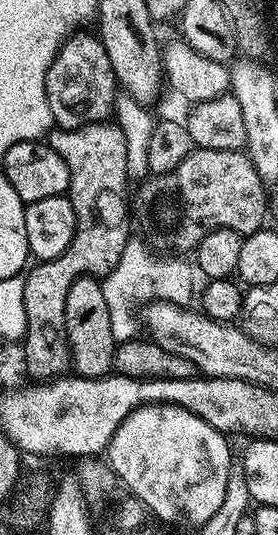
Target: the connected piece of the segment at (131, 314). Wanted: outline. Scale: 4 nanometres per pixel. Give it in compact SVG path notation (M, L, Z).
M129 239L127 246L122 250L122 258L118 258L118 266L114 266L114 270L110 270L110 274L102 280L102 294L105 295L110 313L111 334L117 343L131 340L137 335L138 322L135 310L139 306L153 300L162 300L187 307L197 291L196 280L192 277L194 268L189 261L189 265L184 261L187 259L177 259L180 260L177 264L159 264L147 251L149 252L149 249L141 239Z

